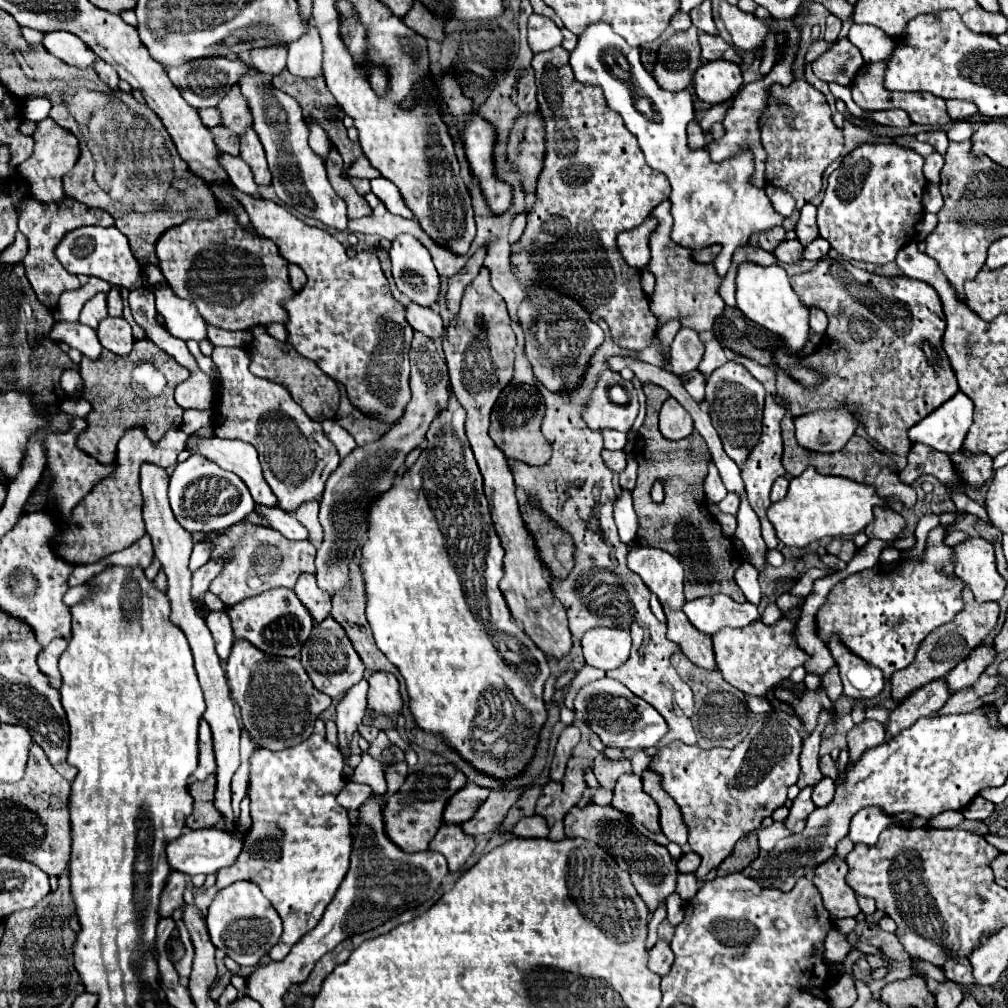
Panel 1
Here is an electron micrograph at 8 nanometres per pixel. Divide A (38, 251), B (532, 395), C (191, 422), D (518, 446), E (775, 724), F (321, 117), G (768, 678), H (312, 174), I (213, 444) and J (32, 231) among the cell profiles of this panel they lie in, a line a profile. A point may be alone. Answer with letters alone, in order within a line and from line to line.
A J
B D
C
E
F
G
H
I

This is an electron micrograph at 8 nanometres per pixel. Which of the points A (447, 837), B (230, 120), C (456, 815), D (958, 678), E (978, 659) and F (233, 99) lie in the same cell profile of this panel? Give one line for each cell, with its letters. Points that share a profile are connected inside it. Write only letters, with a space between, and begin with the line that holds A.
A
B F
C
D E

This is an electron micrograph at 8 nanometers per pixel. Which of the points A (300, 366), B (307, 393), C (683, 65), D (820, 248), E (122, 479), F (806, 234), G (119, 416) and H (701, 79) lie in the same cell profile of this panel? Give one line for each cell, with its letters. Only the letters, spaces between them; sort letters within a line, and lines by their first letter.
A B
C
D
E
F
G
H

